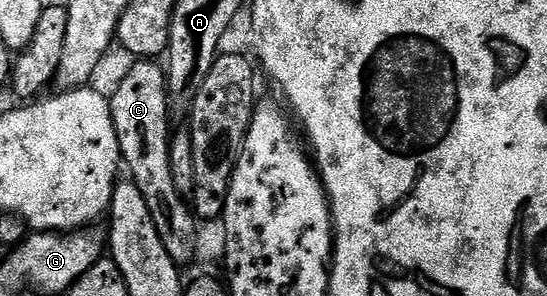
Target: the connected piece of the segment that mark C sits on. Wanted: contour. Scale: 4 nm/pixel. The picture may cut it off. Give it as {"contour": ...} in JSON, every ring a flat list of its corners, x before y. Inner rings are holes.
{"contour":[[144,58,136,62,122,82,118,92,110,103,112,117,120,143,120,155,127,175,142,192,146,206,150,210,150,218,154,222,154,230,158,230,158,238,162,238,162,246,166,246,166,254,177,266,185,266,196,256,196,224,197,217,190,207,189,201,178,194,174,186,174,174,170,170,170,131,168,132,168,104,170,93,166,87,166,72,159,63]]}

